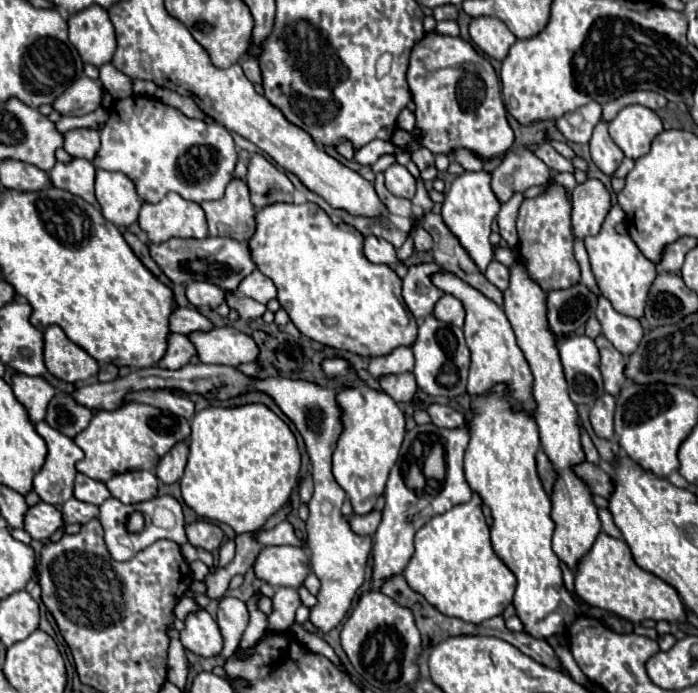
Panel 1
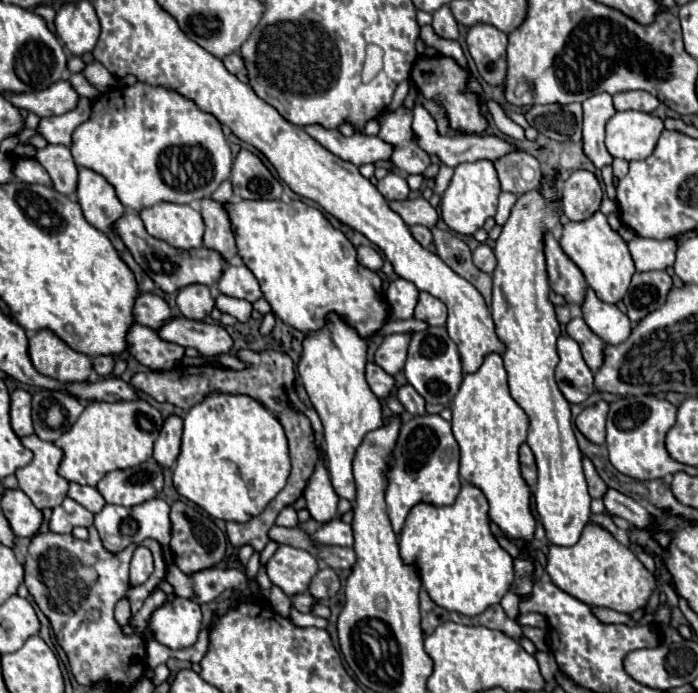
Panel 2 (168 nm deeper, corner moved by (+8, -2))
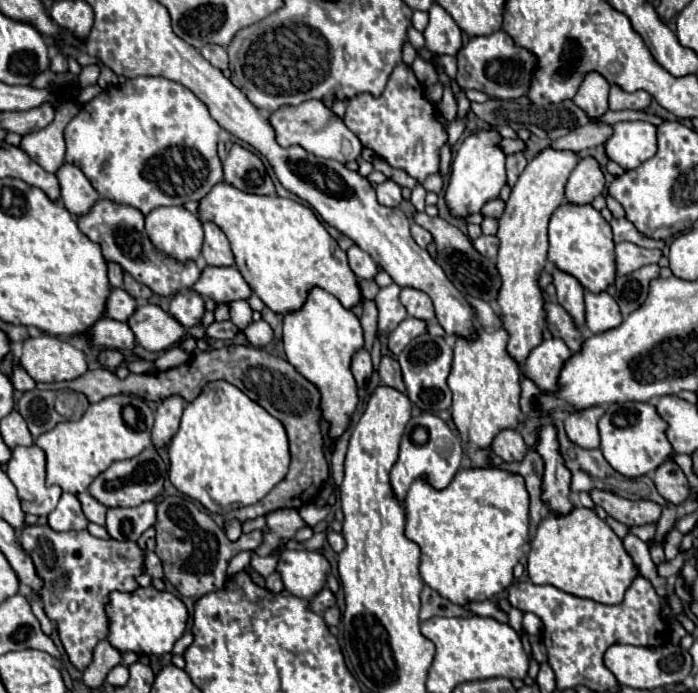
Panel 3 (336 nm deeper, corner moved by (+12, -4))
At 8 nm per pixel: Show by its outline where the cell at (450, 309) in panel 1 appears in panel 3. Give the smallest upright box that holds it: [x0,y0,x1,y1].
[400,287,436,321]

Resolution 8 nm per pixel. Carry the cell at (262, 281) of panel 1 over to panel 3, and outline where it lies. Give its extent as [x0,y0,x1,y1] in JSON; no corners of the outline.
[194,267,252,303]

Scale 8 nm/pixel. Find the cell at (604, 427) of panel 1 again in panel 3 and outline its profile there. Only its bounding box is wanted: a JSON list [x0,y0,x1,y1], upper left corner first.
[564,407,604,449]

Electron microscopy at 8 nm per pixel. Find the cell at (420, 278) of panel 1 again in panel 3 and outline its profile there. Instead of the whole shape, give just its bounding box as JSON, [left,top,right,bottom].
[376,283,408,333]

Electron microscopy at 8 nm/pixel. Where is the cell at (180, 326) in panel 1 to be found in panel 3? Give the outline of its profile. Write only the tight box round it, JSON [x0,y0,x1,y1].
[106,289,138,321]

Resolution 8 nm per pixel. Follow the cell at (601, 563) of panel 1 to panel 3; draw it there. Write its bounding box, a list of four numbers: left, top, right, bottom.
[526,507,640,605]

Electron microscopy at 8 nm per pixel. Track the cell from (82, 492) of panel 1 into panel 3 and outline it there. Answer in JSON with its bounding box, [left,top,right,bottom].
[76,491,106,525]

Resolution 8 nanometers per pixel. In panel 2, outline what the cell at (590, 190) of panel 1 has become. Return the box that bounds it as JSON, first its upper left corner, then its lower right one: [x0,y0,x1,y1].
[562,169,602,221]

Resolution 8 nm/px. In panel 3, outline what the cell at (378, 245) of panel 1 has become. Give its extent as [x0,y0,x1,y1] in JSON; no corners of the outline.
[348,245,378,279]

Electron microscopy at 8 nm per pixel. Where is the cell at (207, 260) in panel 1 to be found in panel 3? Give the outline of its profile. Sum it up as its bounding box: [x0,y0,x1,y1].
[78,199,202,297]

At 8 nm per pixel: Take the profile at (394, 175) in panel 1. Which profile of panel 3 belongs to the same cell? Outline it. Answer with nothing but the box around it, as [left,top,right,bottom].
[376,179,402,207]

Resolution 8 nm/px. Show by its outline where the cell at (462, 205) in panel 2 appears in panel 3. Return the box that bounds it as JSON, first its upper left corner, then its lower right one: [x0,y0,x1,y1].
[446,131,506,219]

